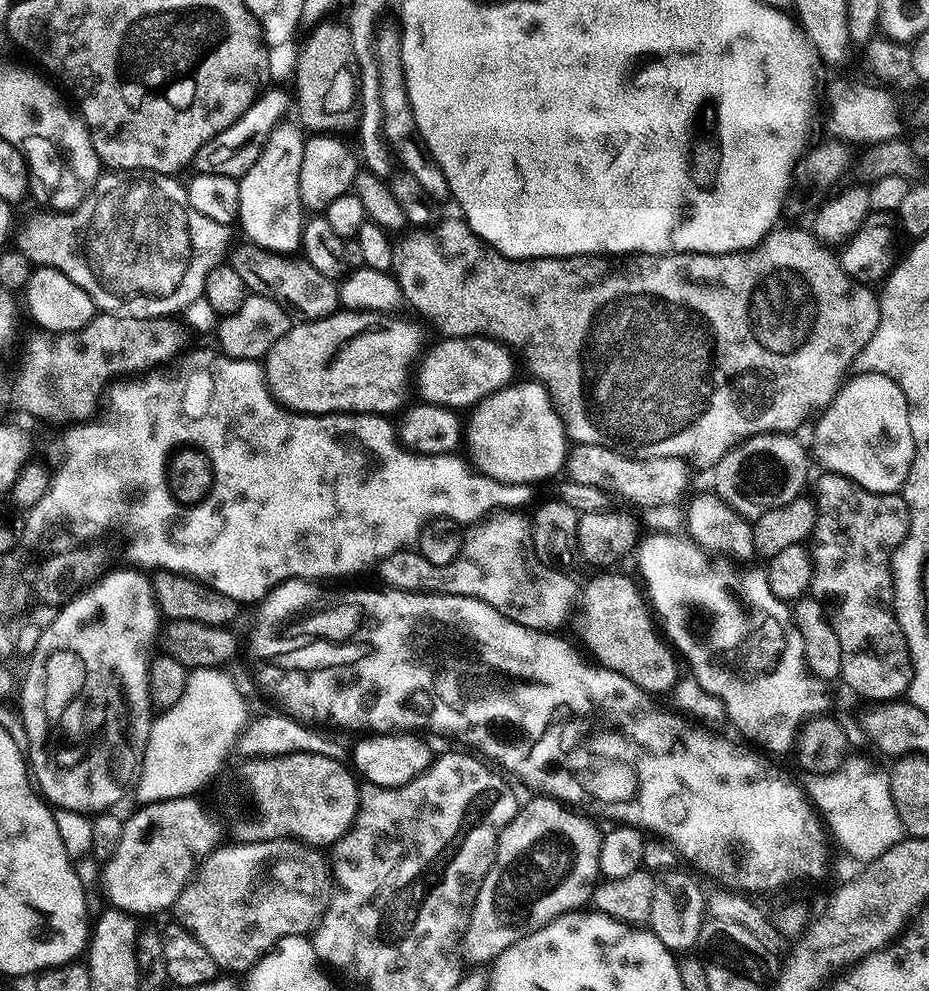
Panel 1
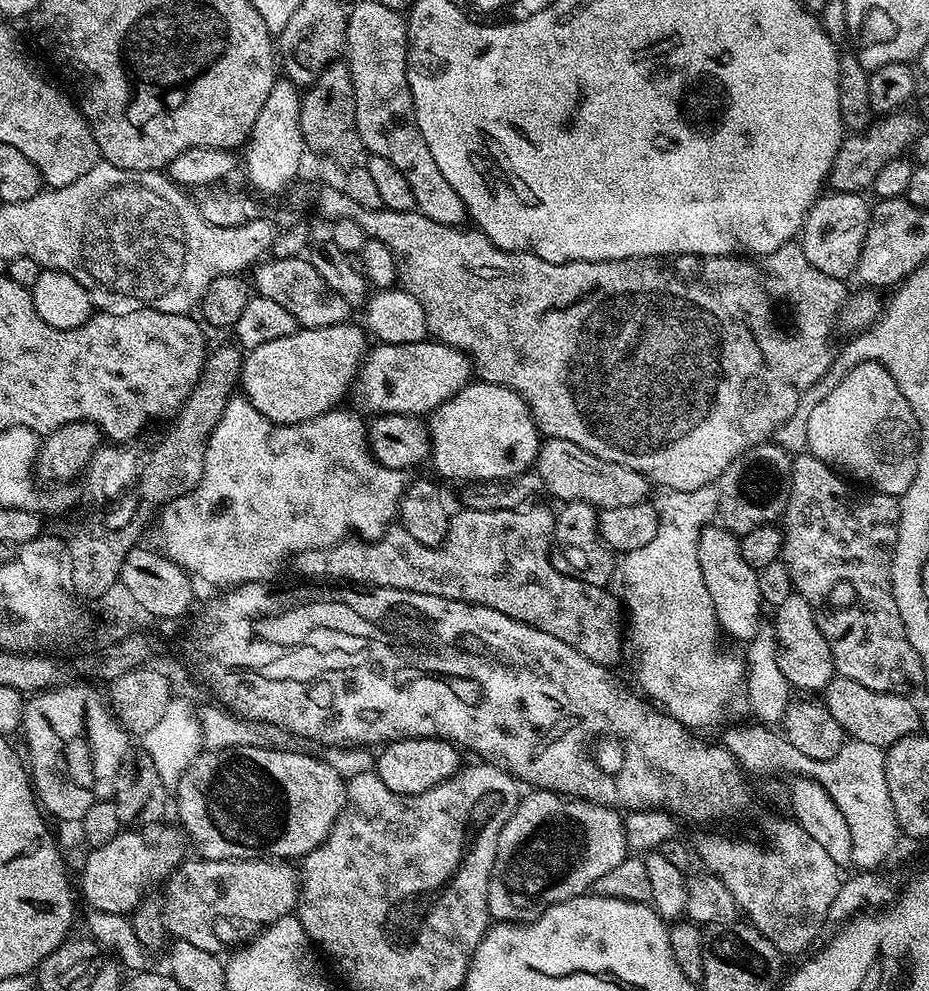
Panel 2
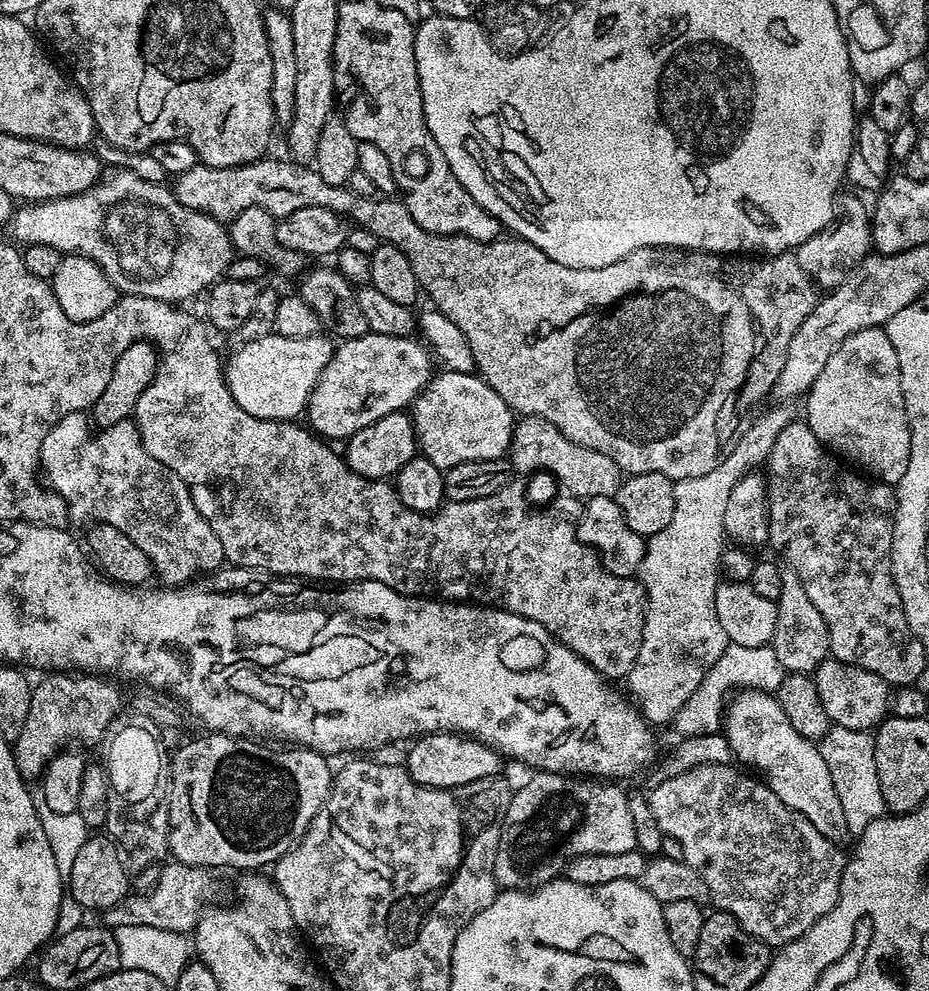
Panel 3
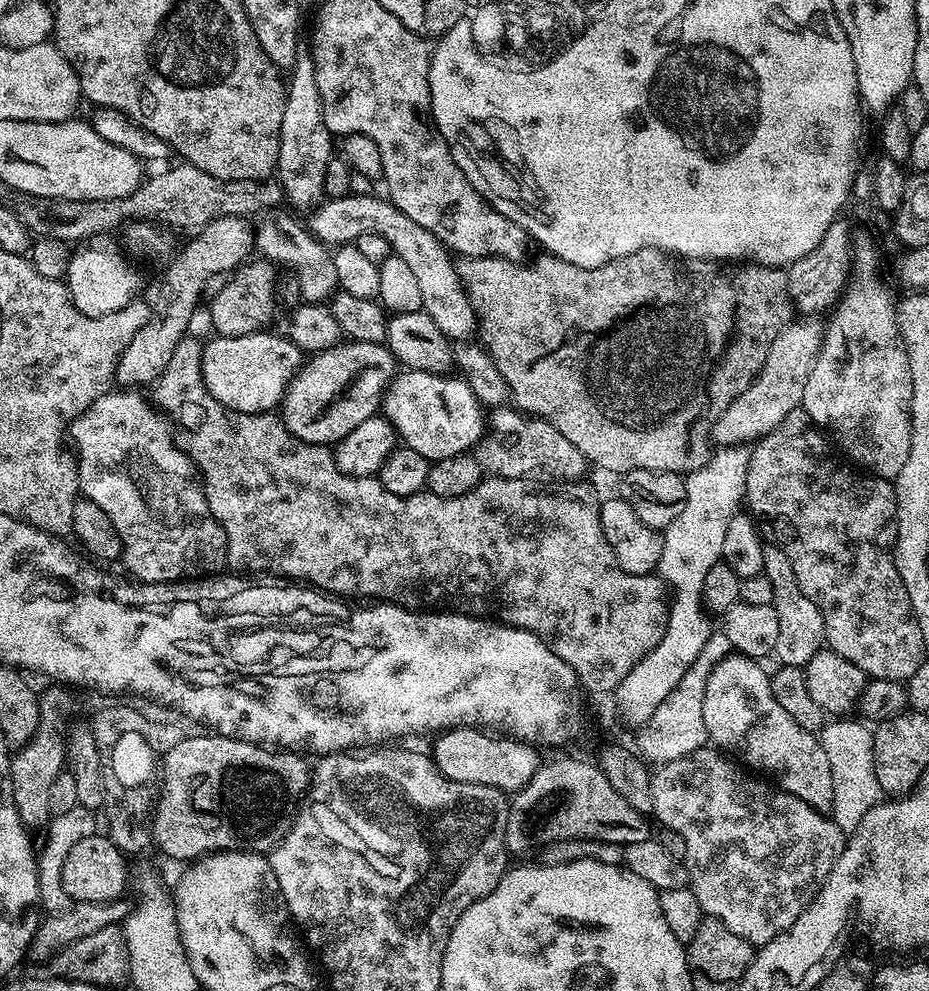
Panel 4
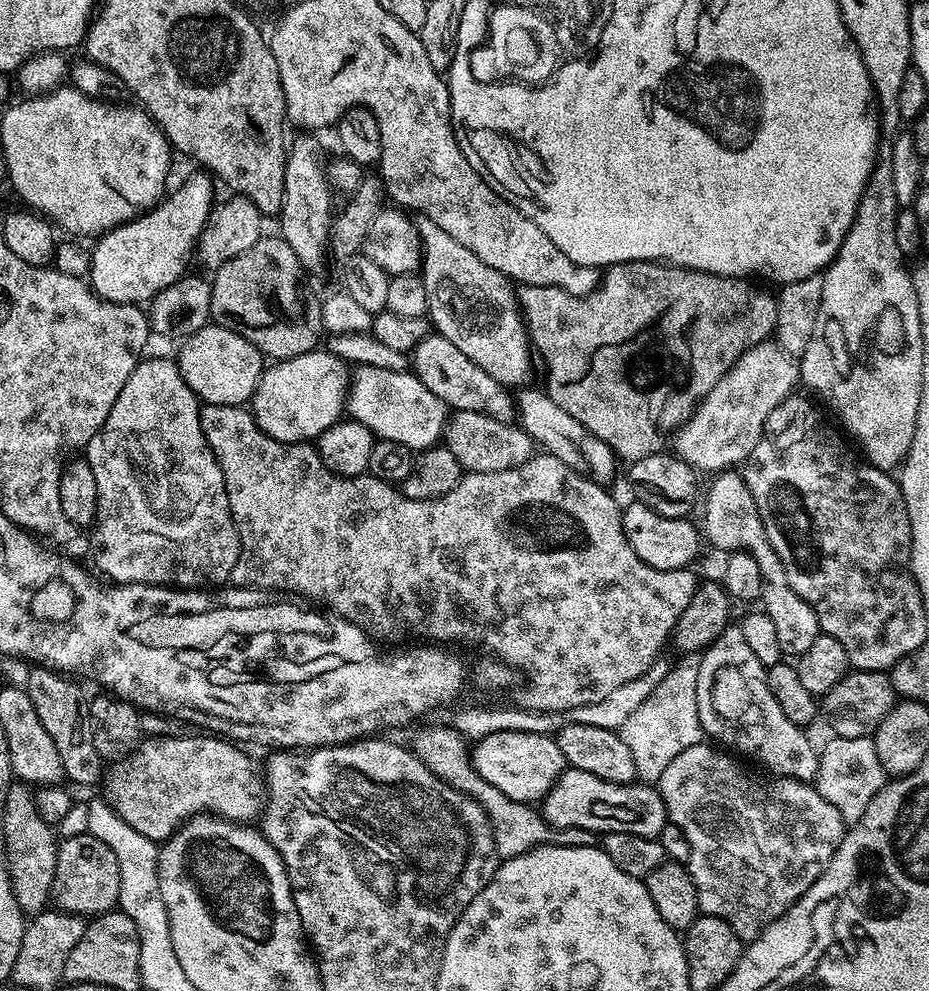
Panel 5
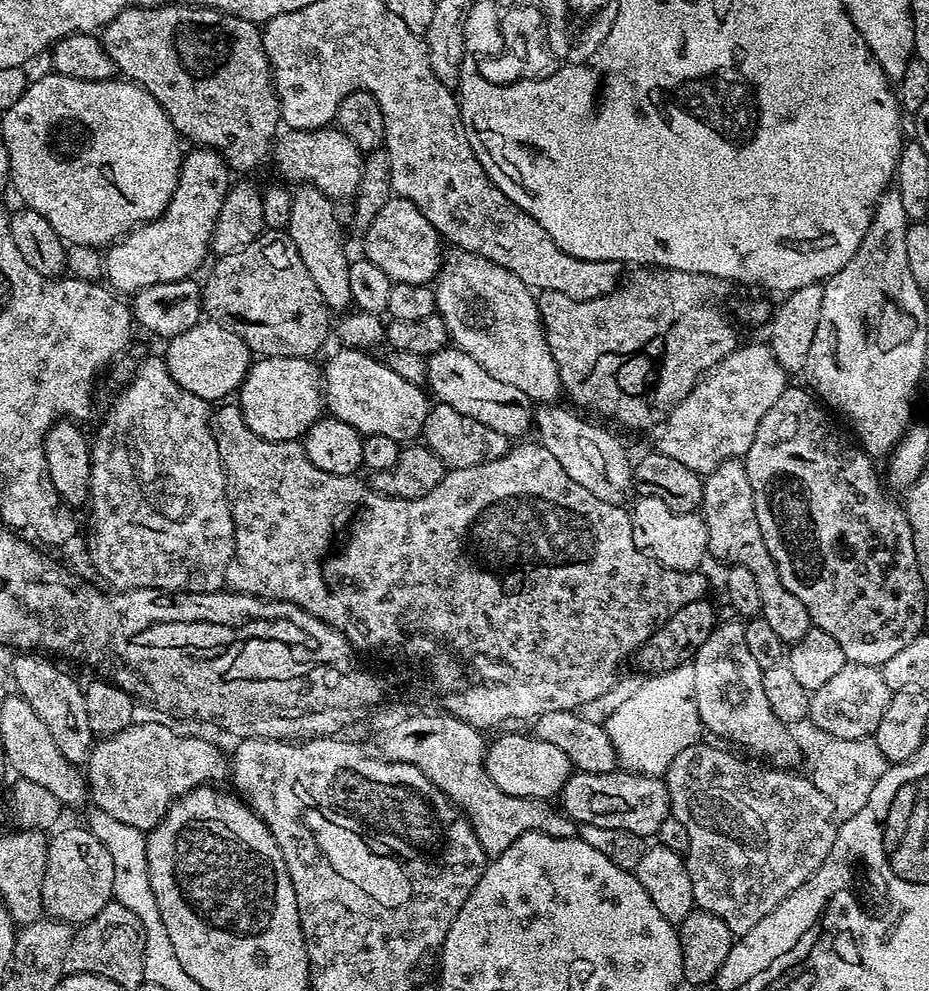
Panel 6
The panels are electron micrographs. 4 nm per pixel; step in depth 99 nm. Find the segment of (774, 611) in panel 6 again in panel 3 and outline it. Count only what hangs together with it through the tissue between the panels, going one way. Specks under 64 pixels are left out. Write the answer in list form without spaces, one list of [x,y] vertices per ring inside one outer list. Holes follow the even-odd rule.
[[[791,570],[779,573],[780,593],[776,599],[778,610],[778,626],[774,626],[774,638],[770,647],[778,654],[778,662],[782,662],[785,673],[806,672],[815,673],[822,661],[829,659],[828,631],[822,614],[814,607],[814,602],[806,598],[806,590],[802,582]]]

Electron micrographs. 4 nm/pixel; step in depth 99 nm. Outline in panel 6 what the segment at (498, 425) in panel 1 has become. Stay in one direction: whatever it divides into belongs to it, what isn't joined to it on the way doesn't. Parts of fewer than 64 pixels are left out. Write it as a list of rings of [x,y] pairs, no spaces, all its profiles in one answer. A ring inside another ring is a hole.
[[[341,347],[339,351],[334,353],[325,364],[322,364],[322,404],[327,415],[354,426],[364,436],[386,434],[398,441],[403,441],[404,435],[412,427],[416,427],[416,430],[423,429],[430,407],[429,397],[423,387],[406,382],[406,378],[402,378],[402,374],[395,372],[385,361],[383,364],[382,361],[375,360],[375,355],[369,354],[367,351],[346,347]]]

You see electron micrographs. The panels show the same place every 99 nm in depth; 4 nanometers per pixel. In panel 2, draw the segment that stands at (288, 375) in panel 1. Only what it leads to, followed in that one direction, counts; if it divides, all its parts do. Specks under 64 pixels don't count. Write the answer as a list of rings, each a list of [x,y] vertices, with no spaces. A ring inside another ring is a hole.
[[[352,323],[335,324],[329,328],[301,327],[286,338],[274,338],[274,342],[262,342],[262,346],[251,349],[243,357],[243,368],[240,372],[239,383],[242,385],[243,395],[274,424],[297,424],[333,411],[339,405],[336,403],[343,396],[345,399],[349,395],[356,373],[360,371],[370,348],[365,329]]]

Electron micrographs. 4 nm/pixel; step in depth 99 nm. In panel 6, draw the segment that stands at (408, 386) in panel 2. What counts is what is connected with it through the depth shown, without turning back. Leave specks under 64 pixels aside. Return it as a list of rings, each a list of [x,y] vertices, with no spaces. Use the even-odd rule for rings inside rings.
[[[265,356],[257,359],[249,367],[246,378],[238,389],[238,407],[244,416],[244,424],[267,440],[300,440],[309,426],[322,416],[322,372],[312,365],[311,359],[282,358],[281,356]]]

